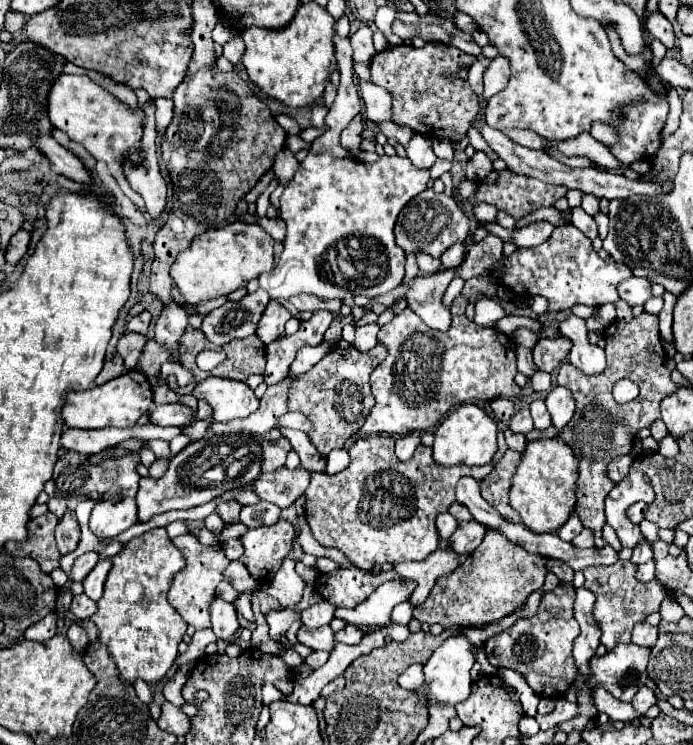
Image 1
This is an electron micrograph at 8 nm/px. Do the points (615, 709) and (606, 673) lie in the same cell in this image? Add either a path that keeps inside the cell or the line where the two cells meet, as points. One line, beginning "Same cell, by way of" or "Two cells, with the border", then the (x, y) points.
Two cells, with the border (592, 689), (604, 688), (617, 700), (632, 703)

